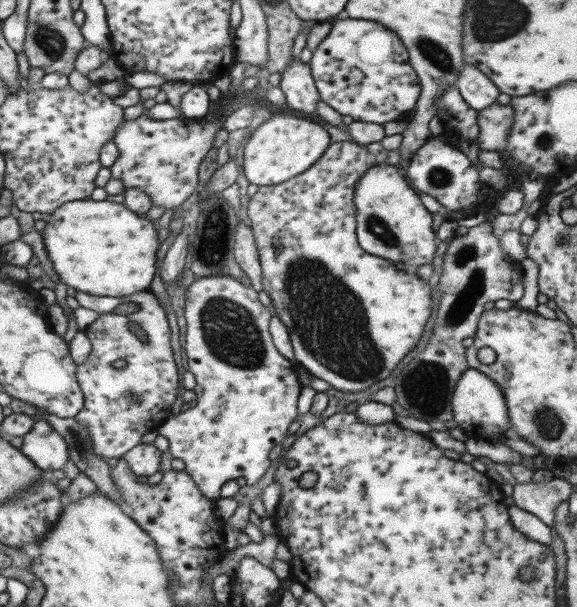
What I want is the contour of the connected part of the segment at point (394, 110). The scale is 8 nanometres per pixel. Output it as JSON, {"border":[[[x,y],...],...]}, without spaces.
{"border":[[[351,17],[331,20],[331,30],[327,38],[317,46],[317,50],[312,52],[309,65],[320,100],[340,115],[351,116],[354,121],[384,125],[387,122],[402,120],[409,110],[416,108],[417,99],[420,97],[421,82],[411,66],[406,46],[395,32],[379,22]]]}

